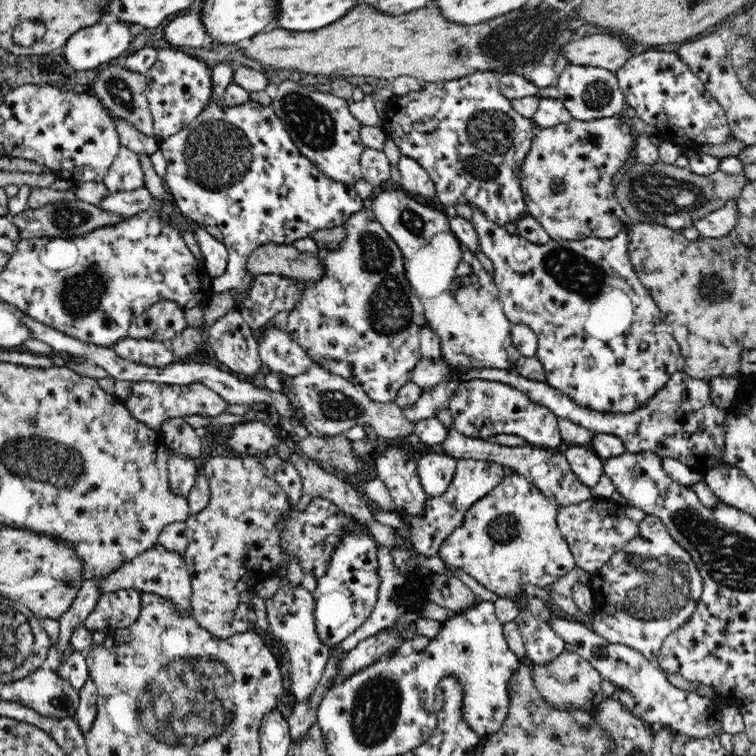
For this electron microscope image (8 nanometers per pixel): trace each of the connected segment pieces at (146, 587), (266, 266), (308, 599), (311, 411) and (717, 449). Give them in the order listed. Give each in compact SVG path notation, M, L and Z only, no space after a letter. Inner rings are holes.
M162 543L153 544L146 552L135 556L120 571L109 575L98 584L100 594L116 590L132 589L141 592L154 592L174 603L176 607L191 614L191 577L188 563L182 553L170 550Z
M265 244L254 250L244 265L248 275L277 274L299 281L319 281L326 272L324 259L301 252L295 244Z
M287 580L278 594L267 605L270 629L276 638L282 639L288 647L290 662L291 688L297 702L310 702L314 690L322 680L331 647L319 639L315 627L315 598L302 586L293 589Z
M312 364L306 374L291 378L296 401L304 411L304 416L316 434L324 441L345 436L353 426L370 424L384 441L414 440L416 425L406 419L404 408L396 403L378 404L370 400L358 386L326 372L319 364Z
M516 369L468 370L462 380L484 377L508 383L528 395L534 402L550 407L559 417L569 418L594 433L612 434L623 442L626 452L650 452L660 458L674 458L686 464L692 473L704 476L713 469L729 465L725 459L726 424L728 408L720 407L712 398L712 383L709 379L695 379L685 370L676 371L656 394L640 408L632 412L616 413L592 410L578 406L563 392L548 386L545 381L528 380Z

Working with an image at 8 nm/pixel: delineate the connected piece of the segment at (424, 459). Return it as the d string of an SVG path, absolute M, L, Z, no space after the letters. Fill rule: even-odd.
M433 448L418 454L419 478L427 495L442 494L450 486L457 468L457 459Z

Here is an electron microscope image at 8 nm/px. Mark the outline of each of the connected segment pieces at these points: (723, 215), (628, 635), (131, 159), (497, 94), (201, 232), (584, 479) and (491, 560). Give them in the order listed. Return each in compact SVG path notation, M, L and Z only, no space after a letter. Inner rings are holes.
M731 206L717 208L706 216L699 216L693 220L693 226L703 238L717 239L728 234L737 221L737 212Z
M648 515L643 522L638 523L638 526L638 536L636 536L634 540L630 540L630 542L624 546L624 550L616 552L616 554L614 554L614 556L612 556L602 568L599 568L599 570L592 575L592 579L588 586L594 595L594 606L596 611L592 616L592 620L589 621L588 624L597 635L605 638L610 644L625 644L626 646L633 648L635 651L640 652L640 654L643 654L648 660L656 663L657 656L660 654L660 650L662 650L665 638L671 632L674 632L674 630L676 630L682 623L685 623L686 620L693 615L694 610L696 610L698 599L701 597L703 591L703 581L695 562L689 555L689 552L682 548L670 536L669 530L666 528L666 525L662 523L660 518Z
M121 146L108 174L103 178L103 183L110 193L132 192L142 188L144 173L139 156L129 148Z
M473 72L456 80L426 83L422 92L394 95L387 103L387 115L380 120L380 127L398 146L402 156L416 160L432 177L436 205L442 209L456 204L473 206L488 220L503 227L529 216L519 183L519 170L537 127L531 119L518 114L512 101L500 92L500 78L495 72Z
M195 226L193 230L198 248L200 249L203 264L202 269L211 278L220 276L227 267L228 251L226 246L214 238L204 226Z
M573 444L567 445L562 451L570 469L582 484L590 489L598 484L603 476L602 460L592 450L587 446Z
M508 474L466 510L462 526L444 540L440 558L499 597L523 594L526 584L550 588L575 568L571 550L557 527L559 508L526 476Z

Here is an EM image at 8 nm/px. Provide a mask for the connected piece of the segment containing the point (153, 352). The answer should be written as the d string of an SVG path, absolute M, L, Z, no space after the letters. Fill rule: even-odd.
M128 336L108 347L120 358L146 366L163 367L177 360L168 344L155 340L135 339Z

